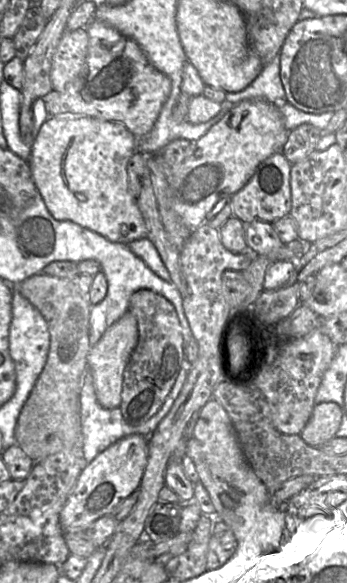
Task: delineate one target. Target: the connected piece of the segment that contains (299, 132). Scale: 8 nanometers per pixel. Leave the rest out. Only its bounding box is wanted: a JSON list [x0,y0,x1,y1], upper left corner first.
[282,124,322,165]

